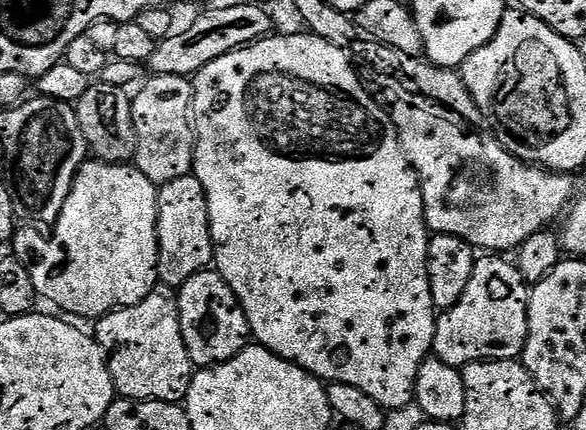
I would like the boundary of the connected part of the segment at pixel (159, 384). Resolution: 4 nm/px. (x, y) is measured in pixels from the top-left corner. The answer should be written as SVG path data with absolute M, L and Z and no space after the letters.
M156 287L141 303L115 309L94 322L93 336L107 355L116 394L128 401L183 403L191 386L193 366L181 335L179 298L171 287Z

